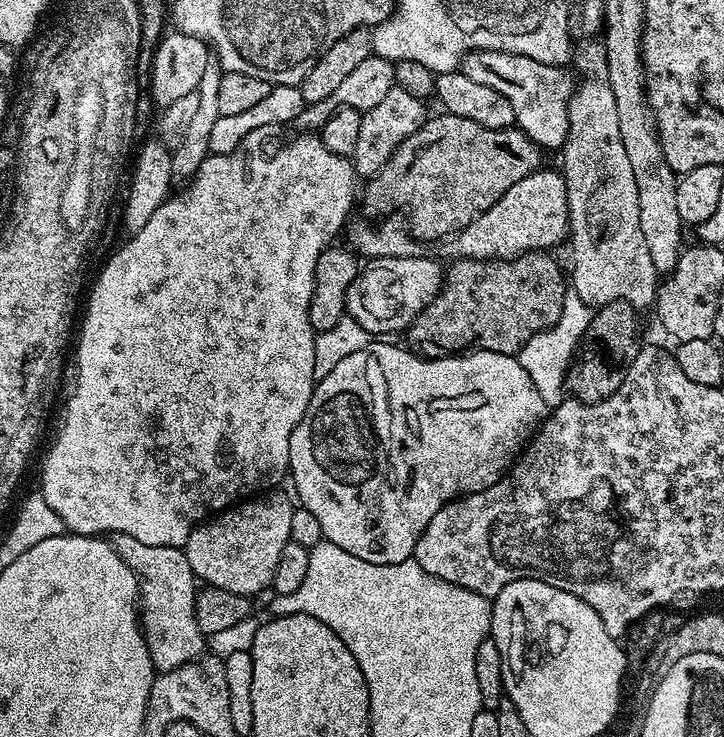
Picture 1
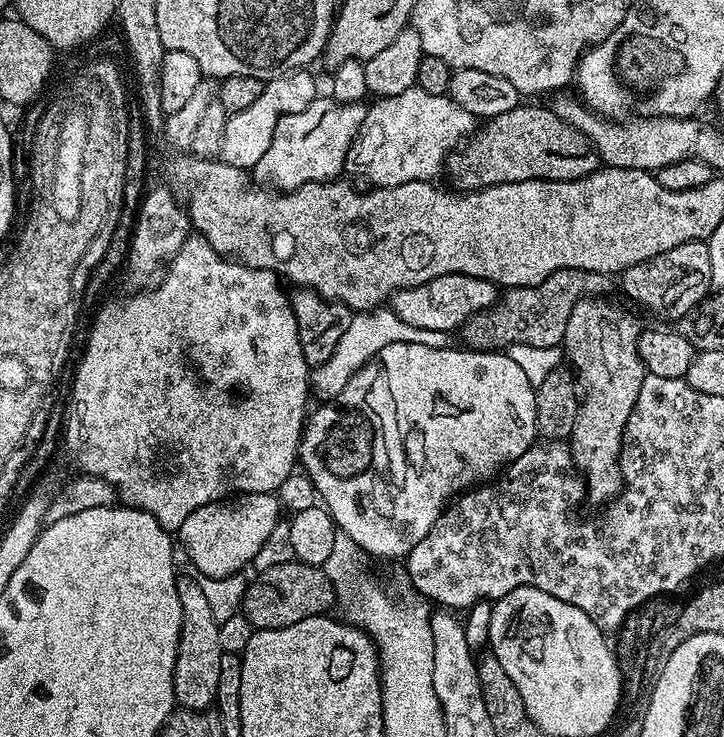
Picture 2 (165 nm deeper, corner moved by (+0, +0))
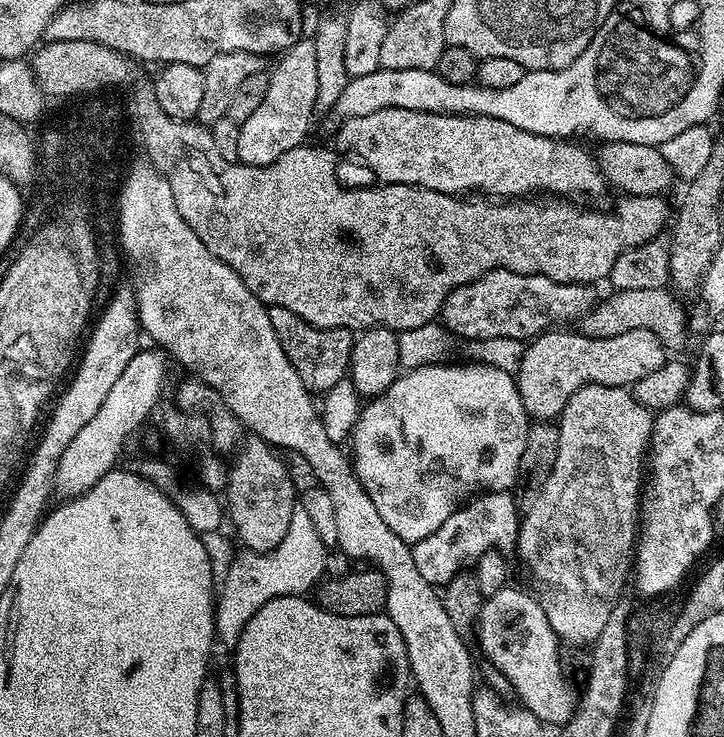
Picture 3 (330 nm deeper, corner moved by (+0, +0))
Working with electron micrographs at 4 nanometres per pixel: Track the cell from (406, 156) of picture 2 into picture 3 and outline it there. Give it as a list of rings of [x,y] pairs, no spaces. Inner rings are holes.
[[[387,108],[374,114],[349,116],[336,132],[337,153],[353,152],[374,175],[380,184],[413,184],[457,194],[483,194],[488,198],[528,198],[533,194],[547,194],[557,198],[571,198],[580,202],[583,196],[596,200],[606,189],[604,175],[596,165],[595,155],[586,149],[568,148],[569,141],[554,136],[542,136],[510,126],[489,116],[451,116],[448,112],[423,112]],[[541,144],[544,148],[539,148]],[[568,148],[568,149],[567,149]],[[536,167],[544,176],[536,176]]]

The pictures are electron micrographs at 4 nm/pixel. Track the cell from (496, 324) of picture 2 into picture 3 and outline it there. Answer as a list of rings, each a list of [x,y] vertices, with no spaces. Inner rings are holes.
[[[667,287],[646,290],[613,291],[609,300],[597,303],[578,321],[578,331],[590,338],[614,338],[614,334],[627,334],[629,330],[650,330],[658,334],[665,349],[680,348],[686,333],[686,313]]]

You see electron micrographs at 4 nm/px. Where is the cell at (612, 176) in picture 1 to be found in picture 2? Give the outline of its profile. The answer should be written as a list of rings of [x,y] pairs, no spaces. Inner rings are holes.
[[[612,298],[579,300],[570,312],[570,322],[566,322],[562,345],[567,363],[574,373],[580,402],[570,437],[572,462],[575,471],[582,477],[587,503],[599,506],[615,500],[624,486],[620,448],[624,444],[630,410],[634,410],[634,402],[638,402],[638,390],[642,390],[646,375],[638,354],[642,324],[636,321],[634,313],[608,299]]]

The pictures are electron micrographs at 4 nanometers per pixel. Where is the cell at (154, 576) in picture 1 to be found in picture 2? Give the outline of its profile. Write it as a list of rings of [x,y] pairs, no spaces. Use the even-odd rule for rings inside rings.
[[[195,583],[184,584],[180,589],[180,601],[184,607],[184,625],[180,631],[178,658],[174,664],[174,690],[176,703],[181,709],[202,712],[216,703],[218,669],[222,666],[224,651],[220,641],[220,624],[211,613],[209,603]]]

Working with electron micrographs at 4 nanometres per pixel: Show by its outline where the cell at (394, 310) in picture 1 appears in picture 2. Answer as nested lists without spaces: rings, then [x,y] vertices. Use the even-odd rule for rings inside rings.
[[[446,274],[430,282],[422,282],[422,286],[397,292],[390,301],[390,310],[398,314],[402,322],[410,322],[410,326],[452,334],[455,333],[455,328],[456,331],[463,329],[464,324],[474,314],[488,311],[497,299],[497,285],[491,284],[489,280],[466,274]]]

